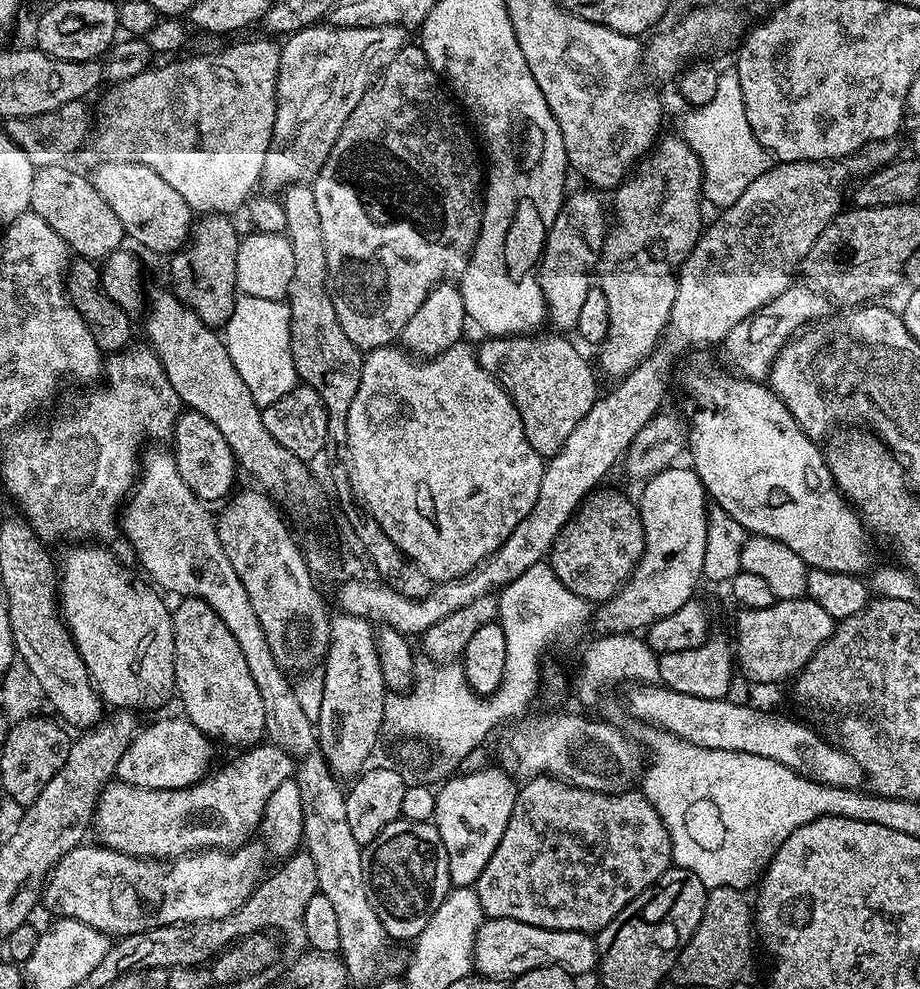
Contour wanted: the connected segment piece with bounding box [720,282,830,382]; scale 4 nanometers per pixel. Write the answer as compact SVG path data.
M804 282L790 284L782 294L772 299L764 308L754 311L748 318L738 322L724 341L721 341L720 350L726 364L724 366L745 379L763 381L782 345L812 321L824 319L829 312L829 301L813 290L811 285Z

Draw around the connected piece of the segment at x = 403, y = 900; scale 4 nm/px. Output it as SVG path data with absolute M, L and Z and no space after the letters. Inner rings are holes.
M403 818L390 822L374 842L363 845L362 862L364 874L368 886L370 906L374 906L374 914L378 914L378 922L382 922L385 932L393 941L415 941L426 922L438 910L438 906L449 894L448 859L446 858L446 846L442 846L442 838L438 834L435 823L410 822Z

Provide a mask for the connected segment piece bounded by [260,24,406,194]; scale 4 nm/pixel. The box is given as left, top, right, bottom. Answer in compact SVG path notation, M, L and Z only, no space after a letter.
M387 24L386 26L374 26L373 28L337 28L335 26L327 26L328 28L320 28L324 26L313 26L303 28L300 32L291 33L287 37L288 41L280 44L280 61L278 62L278 86L276 87L276 113L274 114L274 128L272 130L272 141L266 150L266 162L262 162L262 172L260 174L260 184L263 185L269 193L276 194L288 187L290 184L302 184L315 180L316 175L322 170L322 166L326 162L326 158L330 154L330 150L334 146L334 142L338 138L338 134L342 134L342 126L346 126L346 118L350 118L350 114L354 114L354 106L358 106L358 102L362 102L362 94L366 94L366 90L372 85L374 77L388 63L394 52L399 48L405 47L406 36L405 29L398 24Z

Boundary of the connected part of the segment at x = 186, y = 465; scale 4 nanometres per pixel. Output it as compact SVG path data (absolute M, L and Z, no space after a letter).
M181 411L170 437L170 451L176 460L178 474L182 474L182 482L190 486L190 490L199 500L223 501L233 491L232 486L236 482L236 472L238 473L235 454L209 418L196 411Z

